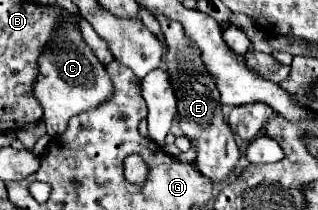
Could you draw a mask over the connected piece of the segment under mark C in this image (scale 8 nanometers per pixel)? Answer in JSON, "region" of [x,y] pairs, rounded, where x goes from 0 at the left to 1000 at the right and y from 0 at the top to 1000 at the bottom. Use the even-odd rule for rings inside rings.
{"region":[[[201,133],[176,190],[164,190],[164,229],[126,267],[126,362],[113,381],[107,457],[126,476],[138,514],[138,581],[157,648],[189,648],[214,610],[214,571],[289,514],[308,514],[333,476],[352,467],[358,410],[333,343],[333,324],[308,295],[296,248],[264,210],[252,152],[226,152],[226,133]]]}

